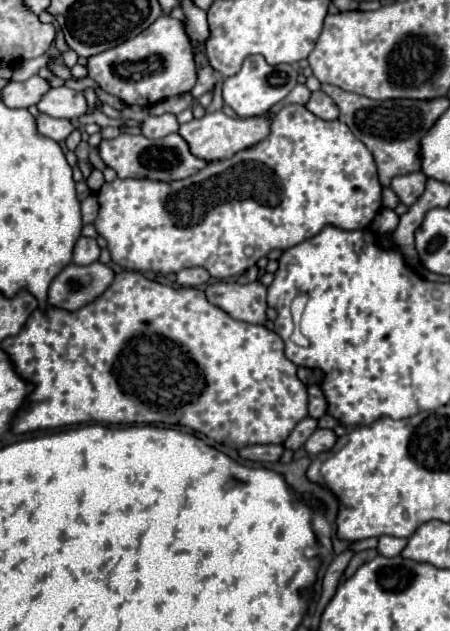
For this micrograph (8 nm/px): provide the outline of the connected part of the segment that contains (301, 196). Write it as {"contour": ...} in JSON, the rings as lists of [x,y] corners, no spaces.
{"contour":[[[302,104],[284,106],[272,122],[270,136],[260,144],[232,158],[210,162],[190,178],[178,182],[116,178],[104,182],[94,196],[100,206],[94,226],[108,242],[114,264],[136,272],[154,270],[162,274],[202,266],[218,280],[240,276],[270,250],[288,250],[316,236],[324,226],[362,230],[382,210],[382,186],[368,148],[356,140],[344,122],[320,120]]]}

